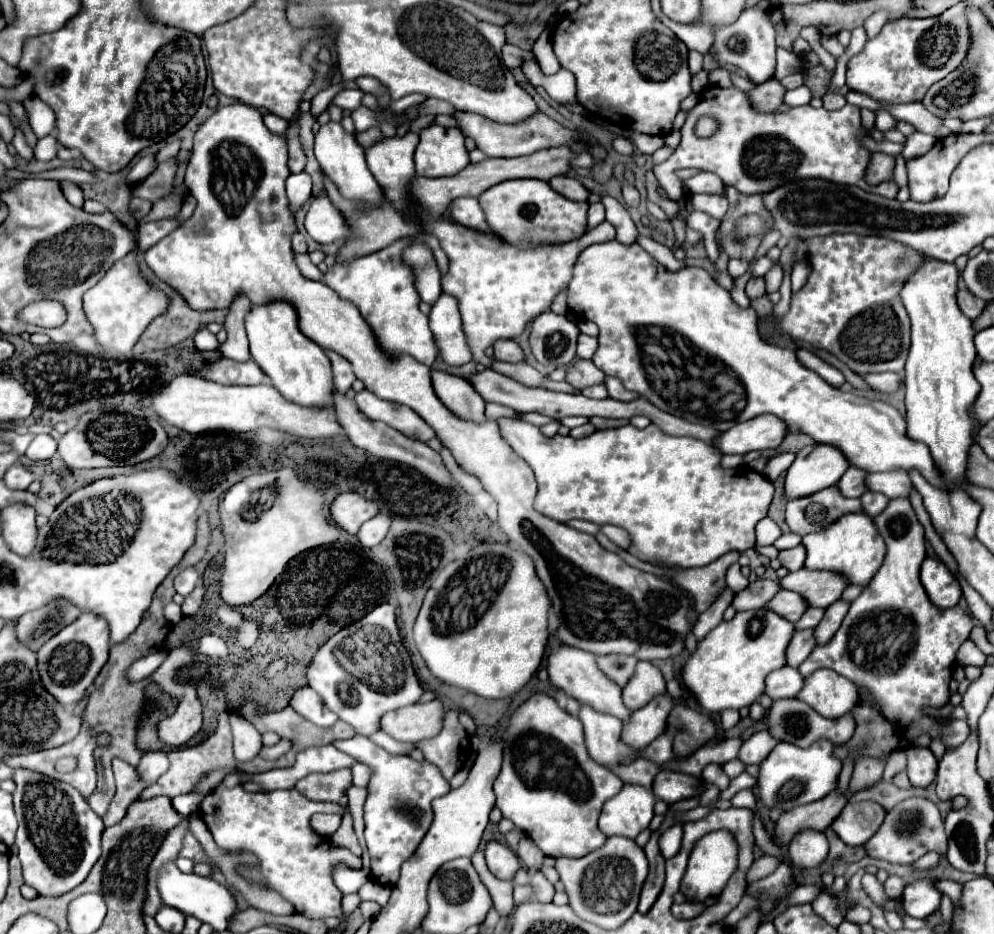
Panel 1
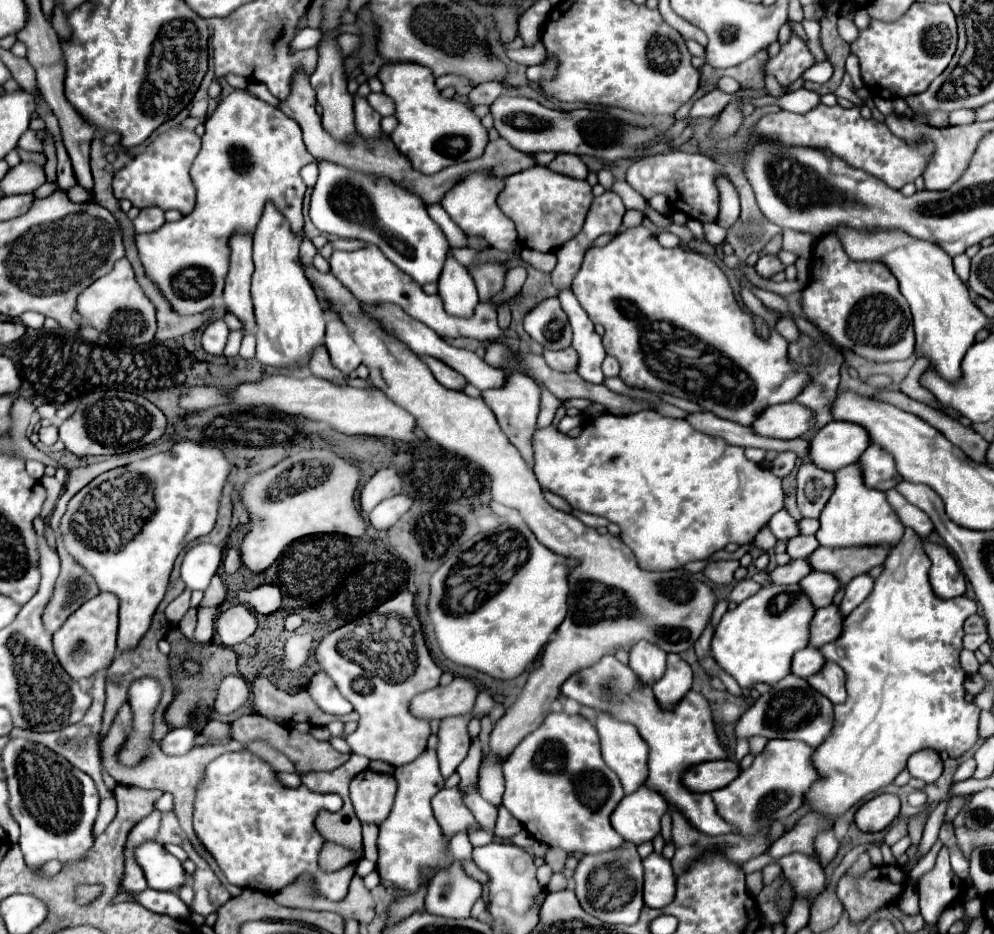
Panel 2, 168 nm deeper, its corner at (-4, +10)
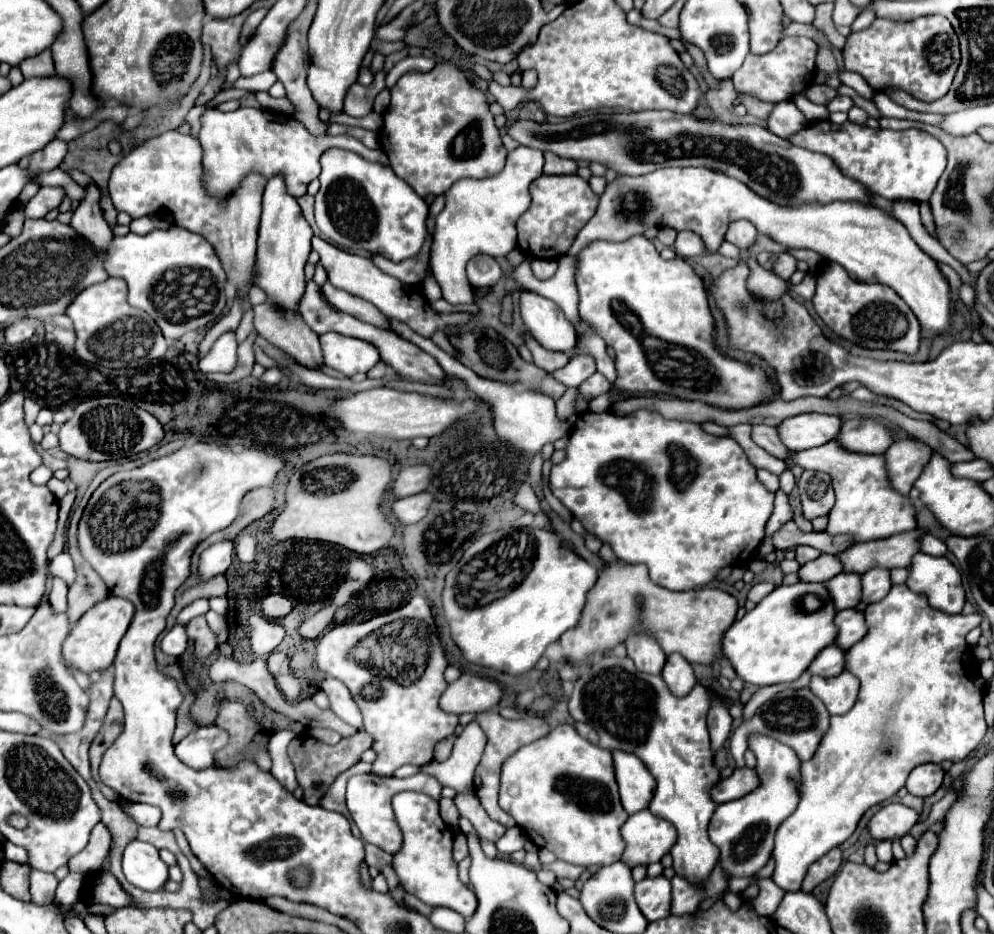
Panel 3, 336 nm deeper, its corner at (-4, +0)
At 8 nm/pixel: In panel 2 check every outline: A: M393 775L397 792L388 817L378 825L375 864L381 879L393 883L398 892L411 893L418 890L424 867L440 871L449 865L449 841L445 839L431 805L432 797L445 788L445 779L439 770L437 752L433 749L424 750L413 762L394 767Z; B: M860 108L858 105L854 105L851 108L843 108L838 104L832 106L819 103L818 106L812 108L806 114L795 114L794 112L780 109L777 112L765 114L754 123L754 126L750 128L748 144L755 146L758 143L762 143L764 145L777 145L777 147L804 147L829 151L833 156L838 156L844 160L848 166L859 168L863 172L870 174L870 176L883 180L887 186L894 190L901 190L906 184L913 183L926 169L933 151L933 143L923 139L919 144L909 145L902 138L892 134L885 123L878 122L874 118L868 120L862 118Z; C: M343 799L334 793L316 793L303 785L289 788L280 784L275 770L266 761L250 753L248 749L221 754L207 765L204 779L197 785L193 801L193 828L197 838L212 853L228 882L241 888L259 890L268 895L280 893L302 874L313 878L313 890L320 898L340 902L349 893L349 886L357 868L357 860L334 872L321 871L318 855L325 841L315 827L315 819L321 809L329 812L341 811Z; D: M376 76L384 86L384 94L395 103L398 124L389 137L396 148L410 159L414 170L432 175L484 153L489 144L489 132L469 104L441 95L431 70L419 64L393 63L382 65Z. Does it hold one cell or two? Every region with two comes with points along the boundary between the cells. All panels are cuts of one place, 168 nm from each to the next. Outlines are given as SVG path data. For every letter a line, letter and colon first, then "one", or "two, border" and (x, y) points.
A: one
B: one
C: one
D: one

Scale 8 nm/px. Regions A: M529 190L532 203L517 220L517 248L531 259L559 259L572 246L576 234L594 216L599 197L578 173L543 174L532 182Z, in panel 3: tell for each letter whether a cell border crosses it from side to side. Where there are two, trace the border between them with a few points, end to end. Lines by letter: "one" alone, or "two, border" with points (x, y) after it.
A: one

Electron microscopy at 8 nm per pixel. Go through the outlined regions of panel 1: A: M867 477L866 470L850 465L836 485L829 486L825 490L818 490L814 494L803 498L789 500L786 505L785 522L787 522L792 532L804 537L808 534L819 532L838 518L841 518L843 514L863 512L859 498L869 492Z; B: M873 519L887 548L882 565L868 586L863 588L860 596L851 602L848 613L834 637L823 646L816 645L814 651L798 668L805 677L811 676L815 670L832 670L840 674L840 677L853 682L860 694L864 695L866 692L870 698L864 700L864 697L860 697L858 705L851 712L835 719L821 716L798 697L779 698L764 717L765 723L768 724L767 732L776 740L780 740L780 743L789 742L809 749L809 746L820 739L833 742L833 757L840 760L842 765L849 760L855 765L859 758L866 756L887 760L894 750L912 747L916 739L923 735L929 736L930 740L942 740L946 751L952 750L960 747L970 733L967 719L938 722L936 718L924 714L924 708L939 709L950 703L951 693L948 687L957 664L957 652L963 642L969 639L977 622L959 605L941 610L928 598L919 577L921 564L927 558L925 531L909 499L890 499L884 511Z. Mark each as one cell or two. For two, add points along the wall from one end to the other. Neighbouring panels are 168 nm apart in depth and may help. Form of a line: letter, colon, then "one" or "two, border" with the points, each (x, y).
A: two, border (834, 485), (847, 497), (858, 499)
B: two, border (851, 711), (854, 721), (853, 733), (846, 741), (835, 745)

